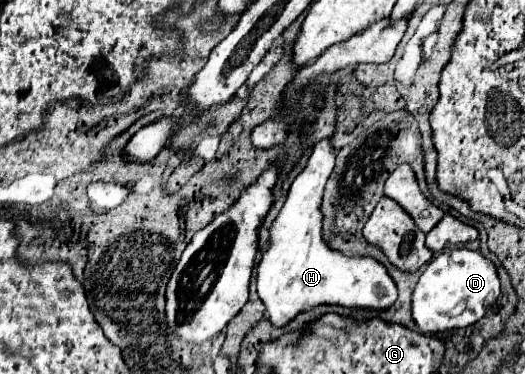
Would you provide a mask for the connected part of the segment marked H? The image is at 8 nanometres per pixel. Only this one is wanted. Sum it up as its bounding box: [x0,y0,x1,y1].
[258,139,396,327]

